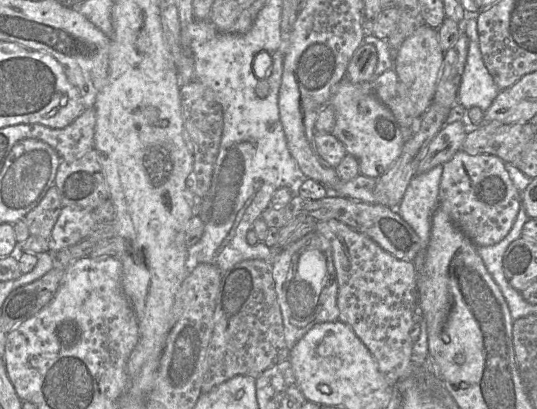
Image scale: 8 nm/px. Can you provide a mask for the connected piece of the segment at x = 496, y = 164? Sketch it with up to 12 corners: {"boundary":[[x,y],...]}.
{"boundary":[[495,155],[443,164],[439,207],[477,247],[507,236],[521,193]]}

